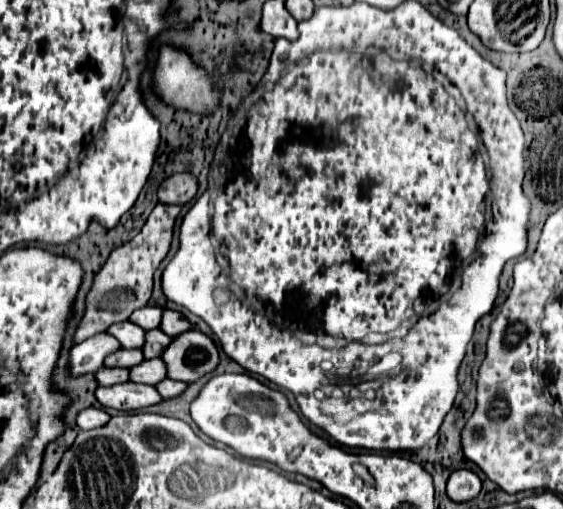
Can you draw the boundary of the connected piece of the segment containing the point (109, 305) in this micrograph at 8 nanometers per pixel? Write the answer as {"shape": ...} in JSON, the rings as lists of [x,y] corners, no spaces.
{"shape":[[[159,203],[151,211],[145,227],[129,243],[117,247],[109,255],[103,271],[95,275],[93,287],[87,295],[85,317],[83,317],[79,329],[75,333],[77,343],[81,343],[81,341],[85,341],[85,339],[89,339],[97,333],[107,331],[113,323],[127,321],[135,309],[141,309],[149,303],[151,293],[153,293],[153,275],[171,249],[173,227],[175,227],[175,219],[177,219],[179,211],[181,211],[179,205]]]}

